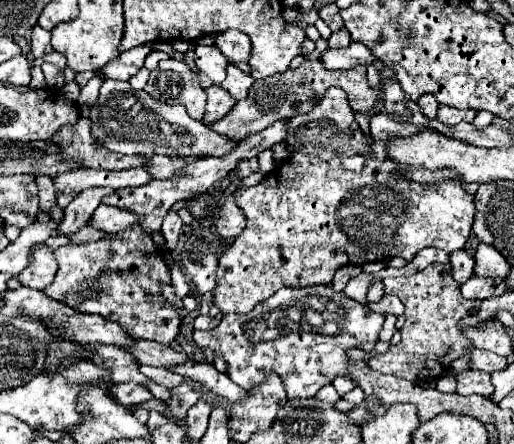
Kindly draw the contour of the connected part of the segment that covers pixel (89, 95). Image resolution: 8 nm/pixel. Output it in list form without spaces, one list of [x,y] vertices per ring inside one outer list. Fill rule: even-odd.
[[[93,77],[89,82],[80,90],[78,103],[90,109],[97,101],[99,96],[99,88],[103,80],[100,77]]]

